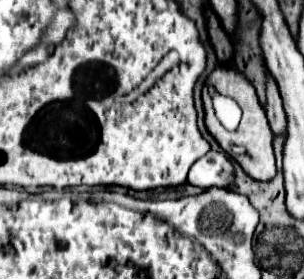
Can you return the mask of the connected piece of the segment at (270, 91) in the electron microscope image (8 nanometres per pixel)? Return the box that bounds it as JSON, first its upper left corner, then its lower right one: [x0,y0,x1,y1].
[266,77,288,135]

